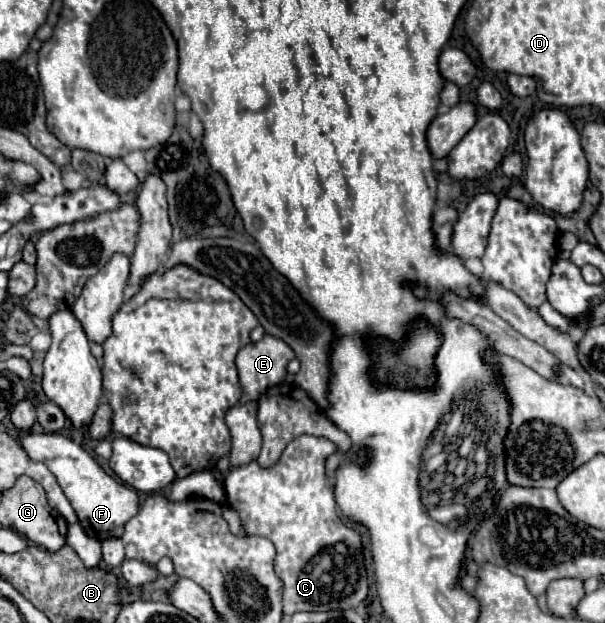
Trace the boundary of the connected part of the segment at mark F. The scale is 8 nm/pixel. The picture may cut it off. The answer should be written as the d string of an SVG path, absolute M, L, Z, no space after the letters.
M23 432L21 434L21 446L23 450L33 458L47 464L47 468L57 476L57 482L61 484L65 496L73 504L79 524L83 530L97 540L107 538L121 538L125 524L137 514L139 510L139 496L137 490L117 482L111 478L97 462L91 458L81 446L71 442L69 438L61 434L37 434L37 432Z

